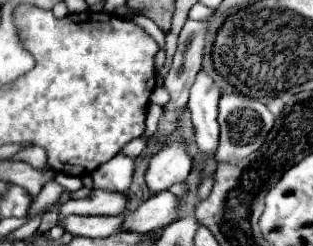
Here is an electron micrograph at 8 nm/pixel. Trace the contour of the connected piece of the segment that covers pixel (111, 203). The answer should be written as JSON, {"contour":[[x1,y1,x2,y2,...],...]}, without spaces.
{"contour":[[91,191,83,199,71,199,59,209,57,223,65,221,69,215,121,215,125,211,127,197,111,191]]}

